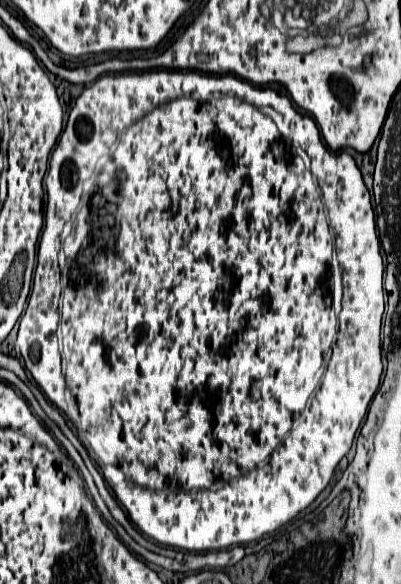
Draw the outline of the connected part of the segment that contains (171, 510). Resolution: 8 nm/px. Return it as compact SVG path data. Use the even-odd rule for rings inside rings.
M159 69L157 71L143 71L143 73L109 73L109 75L99 77L91 87L87 87L77 97L75 107L69 113L67 127L61 133L61 137L57 141L57 147L51 153L49 171L45 175L45 191L47 191L45 227L43 227L41 241L39 241L39 251L37 251L37 269L35 269L35 277L33 277L33 289L31 289L29 299L27 299L27 309L21 315L21 325L19 325L17 333L17 347L21 351L21 357L25 361L27 371L33 375L37 385L43 389L45 397L57 409L61 409L61 413L77 427L77 437L83 441L89 456L102 471L104 479L109 487L113 489L117 501L125 507L129 519L137 525L137 529L143 535L151 537L153 541L157 541L161 545L169 545L169 547L177 547L177 549L185 549L185 551L217 551L217 549L227 549L227 547L233 547L233 545L245 545L245 543L251 543L251 541L259 541L265 533L273 533L275 529L279 529L281 525L285 525L293 517L297 517L329 485L337 463L349 453L353 437L355 437L363 417L367 415L367 409L369 409L369 403L371 403L373 395L377 393L379 377L381 377L381 371L383 371L379 329L381 329L381 317L383 317L383 305L385 305L383 303L385 293L383 293L383 283L381 283L385 267L383 267L383 257L381 257L381 251L379 251L379 239L377 239L377 233L375 233L375 215L373 215L373 207L371 207L371 197L369 197L369 191L367 191L367 187L363 183L361 171L357 169L353 157L349 153L345 153L345 151L331 151L323 143L313 119L309 115L297 111L291 99L269 87L255 86L235 75L217 76L199 71L179 71L177 69ZM119 207L133 209L133 213L131 215L119 215L119 211L123 211ZM60 251L65 253L65 267L61 269L61 274L60 265L57 263L57 253Z

